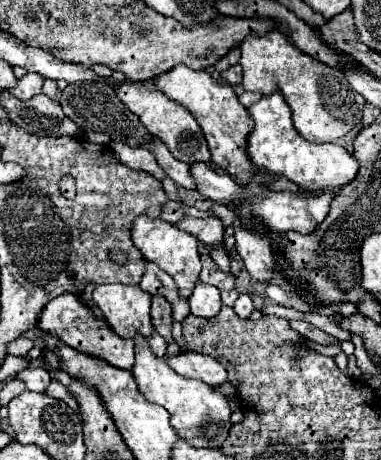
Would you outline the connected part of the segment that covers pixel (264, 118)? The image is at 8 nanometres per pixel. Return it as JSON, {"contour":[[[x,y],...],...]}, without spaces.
{"contour":[[[278,91],[270,97],[262,97],[248,111],[254,119],[254,131],[248,135],[248,155],[262,171],[284,175],[304,191],[324,191],[328,187],[338,189],[344,187],[344,183],[350,183],[352,177],[356,177],[360,165],[342,145],[316,145],[300,137],[292,123],[290,107]]]}

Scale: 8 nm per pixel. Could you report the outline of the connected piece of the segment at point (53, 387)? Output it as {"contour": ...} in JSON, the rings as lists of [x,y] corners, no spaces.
{"contour":[[[51,379],[46,393],[53,398],[64,401],[78,415],[80,421],[82,421],[78,404],[68,391],[67,387],[63,386],[59,381]]]}

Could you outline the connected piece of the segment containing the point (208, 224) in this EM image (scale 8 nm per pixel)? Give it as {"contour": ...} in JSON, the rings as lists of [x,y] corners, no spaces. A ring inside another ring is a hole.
{"contour":[[[188,217],[188,219],[182,219],[176,227],[180,227],[190,235],[196,235],[208,247],[224,243],[224,223],[218,217],[208,217],[208,219]]]}

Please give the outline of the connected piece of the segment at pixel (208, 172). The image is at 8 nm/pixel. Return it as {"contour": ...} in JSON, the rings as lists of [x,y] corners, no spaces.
{"contour":[[[192,163],[190,171],[192,177],[196,179],[196,191],[206,199],[222,205],[242,201],[242,189],[228,175],[218,175],[216,171],[212,171],[208,163]]]}

